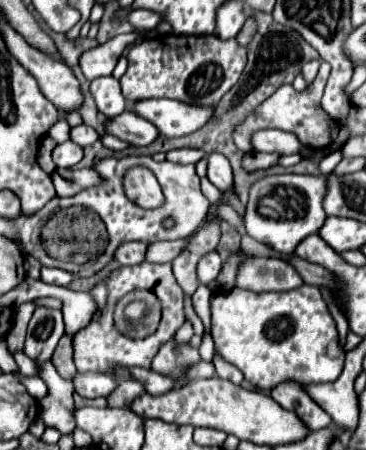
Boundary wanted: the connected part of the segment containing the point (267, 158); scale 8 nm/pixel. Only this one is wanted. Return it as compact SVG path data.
M249 153L243 159L243 167L245 169L265 169L269 165L275 165L277 157L279 155L275 155L275 153Z

